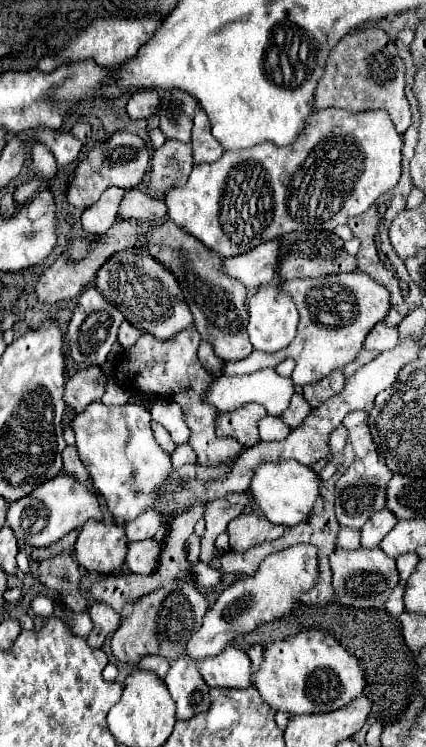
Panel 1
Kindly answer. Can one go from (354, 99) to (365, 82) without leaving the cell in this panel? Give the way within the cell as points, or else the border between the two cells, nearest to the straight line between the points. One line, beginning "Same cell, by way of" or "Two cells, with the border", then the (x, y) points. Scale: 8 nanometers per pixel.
Same cell, by way of (356, 102)

